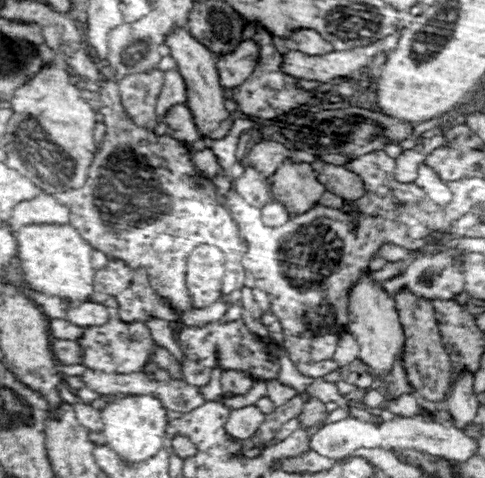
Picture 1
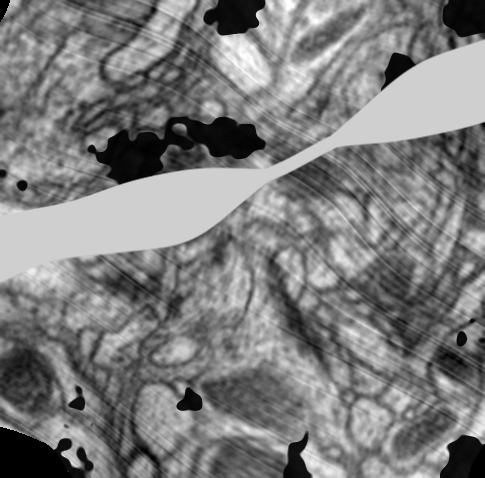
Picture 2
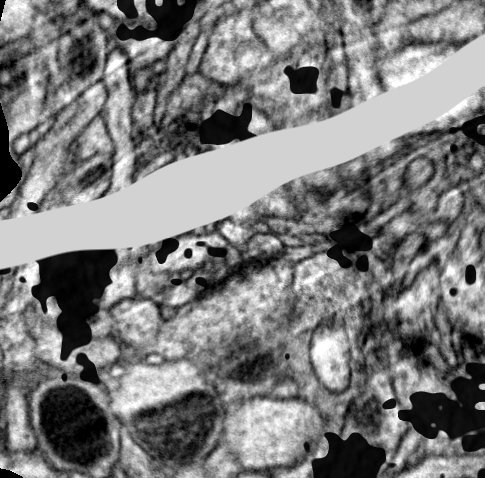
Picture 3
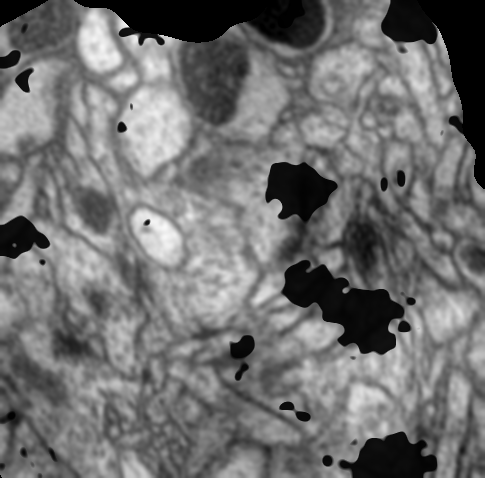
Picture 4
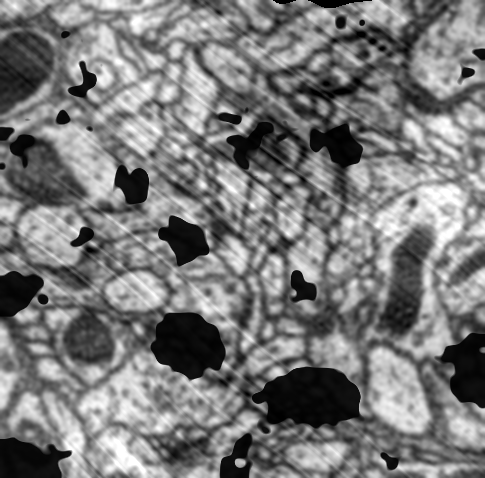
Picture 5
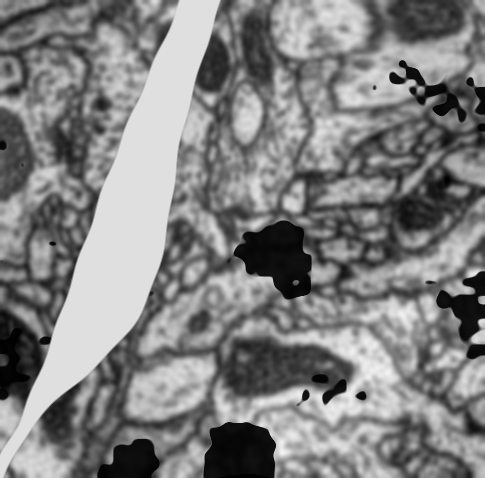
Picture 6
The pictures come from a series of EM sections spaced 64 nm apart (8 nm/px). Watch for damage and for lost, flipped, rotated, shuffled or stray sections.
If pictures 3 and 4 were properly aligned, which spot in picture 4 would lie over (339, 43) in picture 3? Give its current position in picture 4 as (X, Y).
(317, 436)

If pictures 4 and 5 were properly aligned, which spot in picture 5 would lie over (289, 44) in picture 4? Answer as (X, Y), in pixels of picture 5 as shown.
(43, 81)

